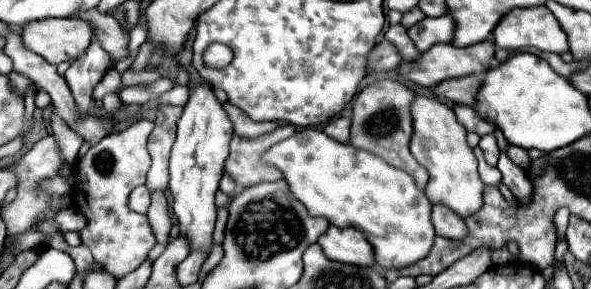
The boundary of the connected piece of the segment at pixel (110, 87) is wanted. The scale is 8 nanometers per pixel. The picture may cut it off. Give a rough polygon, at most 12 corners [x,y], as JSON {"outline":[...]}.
{"outline":[[115,69],[101,79],[91,93],[99,101],[105,93],[115,93],[121,77]]}

